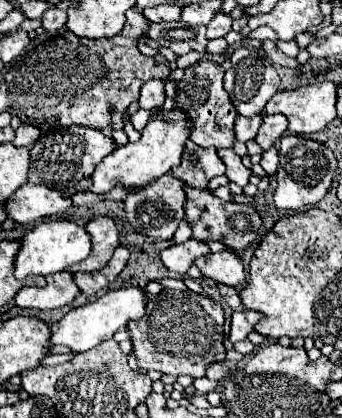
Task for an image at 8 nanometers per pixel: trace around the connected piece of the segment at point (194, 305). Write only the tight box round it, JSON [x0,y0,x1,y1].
[127,288,225,378]

